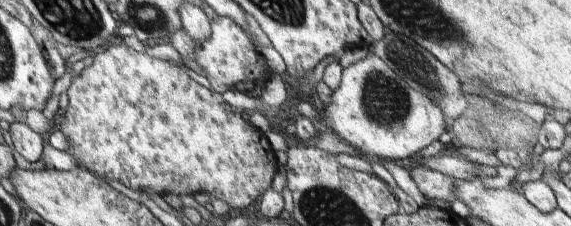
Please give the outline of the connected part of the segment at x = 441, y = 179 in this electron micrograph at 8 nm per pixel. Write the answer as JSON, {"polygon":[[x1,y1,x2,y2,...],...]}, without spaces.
{"polygon":[[421,165,413,167,409,175,425,197,433,198,433,200,447,200,447,202,455,199,455,192,453,192,455,179,453,177]]}

